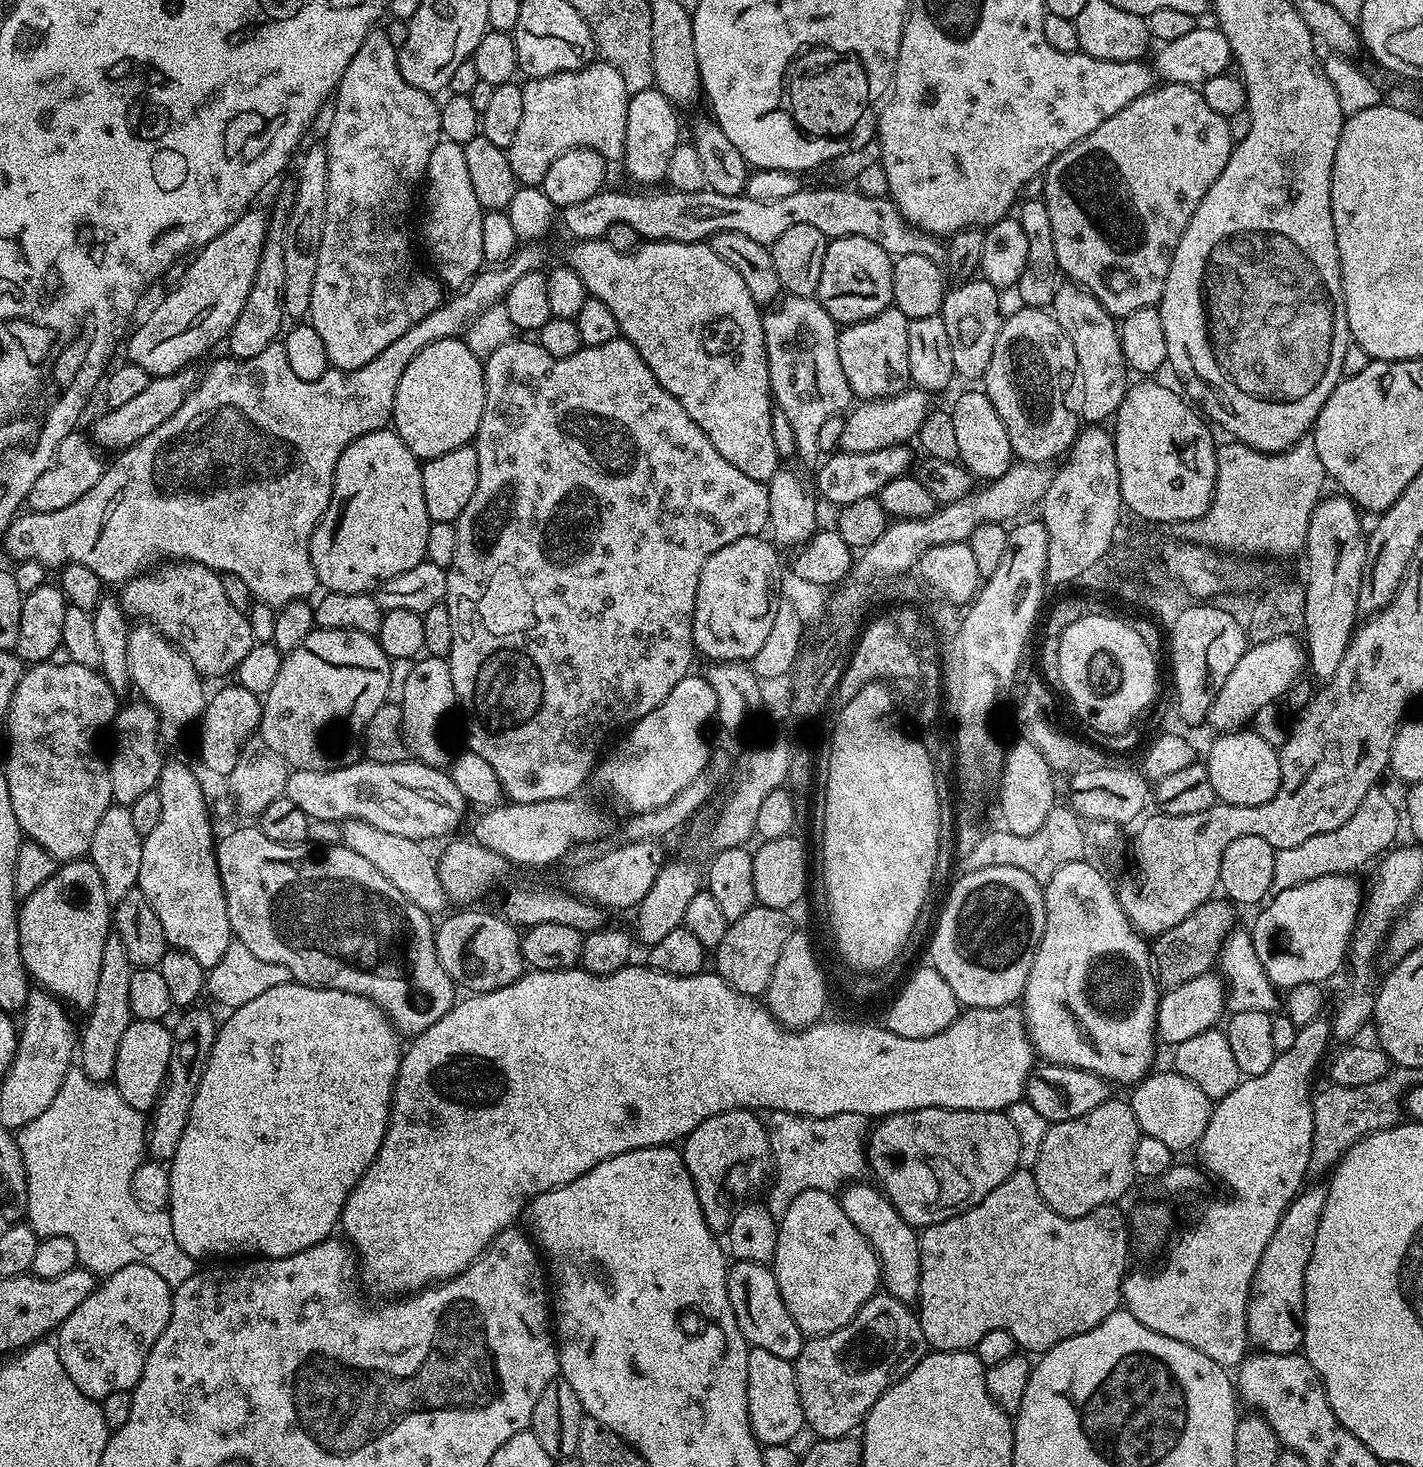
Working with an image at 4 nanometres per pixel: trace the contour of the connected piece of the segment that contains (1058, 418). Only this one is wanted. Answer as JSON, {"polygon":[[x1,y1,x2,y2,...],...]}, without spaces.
{"polygon":[[1017,307,1012,317,1005,319,1000,326,998,342,994,342,994,358,990,358,990,366,982,377,983,391,987,392,990,402,994,402,994,410,998,410,998,418,1002,418,1002,426,1006,426,1006,434,1010,438,1012,455,1017,461,1026,464,1047,465,1047,460,1055,456,1063,457,1076,443,1078,435,1078,416,1068,405,1068,396,1064,391,1073,387,1076,371,1076,355,1072,339,1062,330,1062,326,1051,311,1043,308]]}

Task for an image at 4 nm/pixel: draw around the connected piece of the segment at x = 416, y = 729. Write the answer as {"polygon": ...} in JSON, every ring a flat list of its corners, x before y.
{"polygon":[[429,655,417,659,410,670,410,678,406,678,404,695,399,697,398,703,402,710,404,740,408,744,409,753,421,764,447,769,450,755,448,756,443,742,440,741,440,719,458,704,447,659]]}

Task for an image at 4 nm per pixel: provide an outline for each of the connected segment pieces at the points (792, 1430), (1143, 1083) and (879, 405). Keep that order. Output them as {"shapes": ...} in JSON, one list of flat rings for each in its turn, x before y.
{"shapes":[[[749,1347,748,1361,748,1421,761,1445,787,1445,800,1431,805,1431,806,1421,798,1394,795,1363,778,1358,761,1348]],[[1156,1070,1145,1076,1131,1092,1130,1103,1134,1110,1134,1118,1143,1135,1160,1139,1176,1154,1186,1151,1187,1148,1195,1149,1199,1145,1212,1117,1214,1102,1206,1094,1202,1094,1202,1090,1198,1090,1198,1086,1190,1082,1190,1078,1174,1070]],[[909,386,896,396,889,396,887,400,857,403,844,416,840,448,854,454,866,454,870,450,882,450,886,446,908,444,911,436,913,439,919,433,922,422,928,416,930,411,928,400,930,400,929,393,915,386]]]}

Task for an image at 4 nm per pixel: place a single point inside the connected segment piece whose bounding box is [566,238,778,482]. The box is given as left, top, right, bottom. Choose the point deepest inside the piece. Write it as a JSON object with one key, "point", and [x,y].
{"point":[688,313]}

